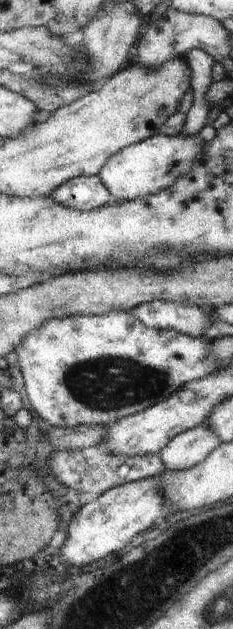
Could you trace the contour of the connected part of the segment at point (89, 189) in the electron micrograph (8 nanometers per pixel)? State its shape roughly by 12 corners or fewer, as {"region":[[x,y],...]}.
{"region":[[101,175],[62,184],[56,202],[94,211],[115,201]]}

